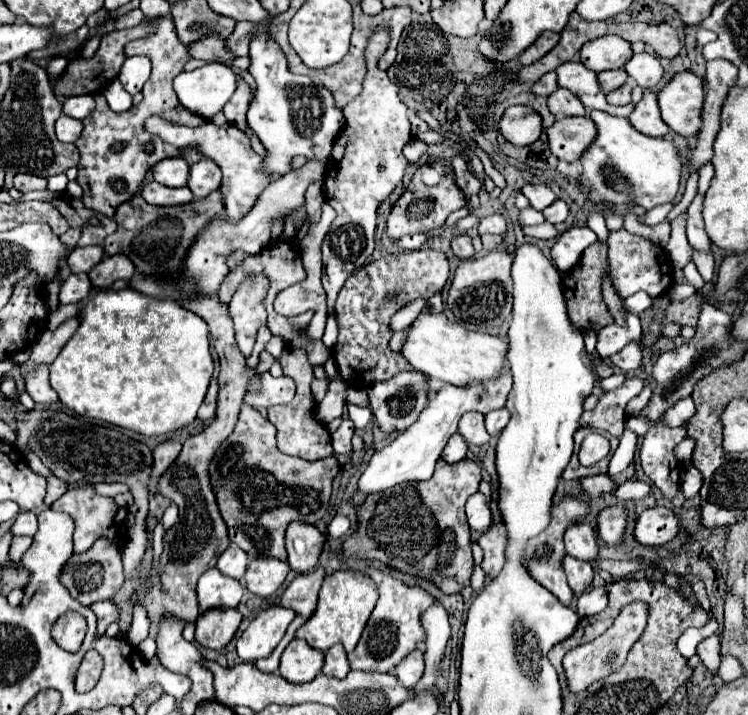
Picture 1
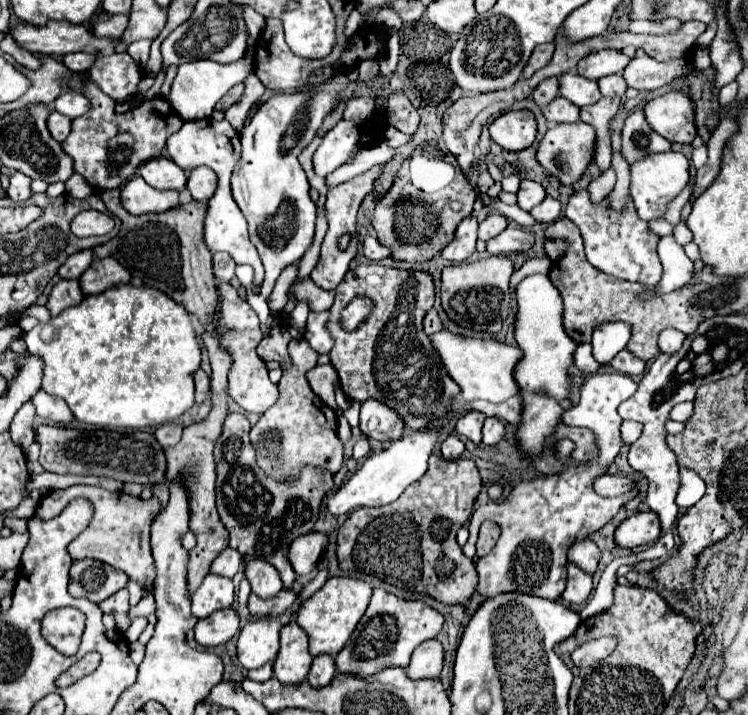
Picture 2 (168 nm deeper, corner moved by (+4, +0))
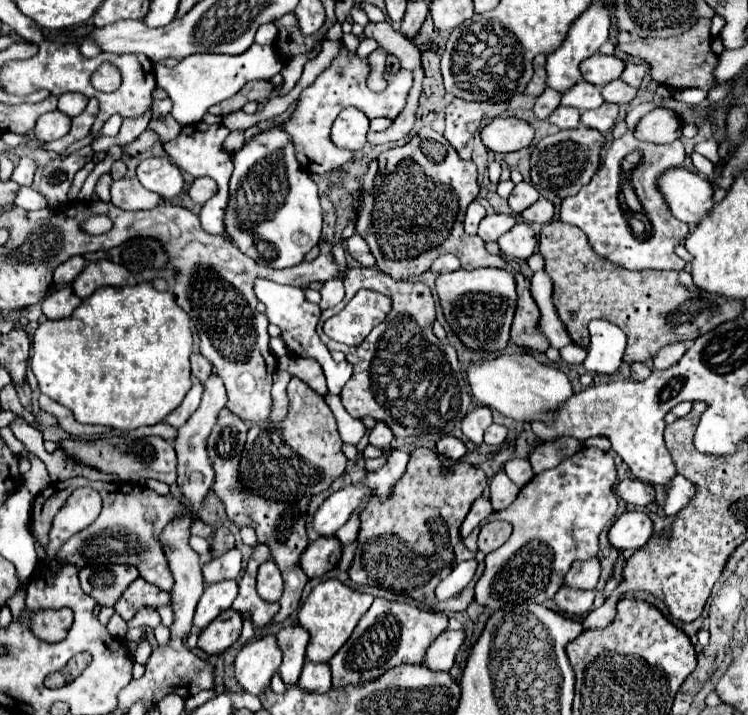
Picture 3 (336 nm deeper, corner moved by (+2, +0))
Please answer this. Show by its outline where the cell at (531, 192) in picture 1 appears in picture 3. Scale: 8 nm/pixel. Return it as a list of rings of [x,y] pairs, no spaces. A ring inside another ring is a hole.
[[[521,181],[519,185],[515,185],[515,189],[513,189],[511,197],[507,199],[507,203],[509,203],[509,207],[513,209],[513,213],[519,215],[519,213],[525,211],[529,205],[533,205],[537,199],[539,199],[537,189],[535,189],[531,183]]]

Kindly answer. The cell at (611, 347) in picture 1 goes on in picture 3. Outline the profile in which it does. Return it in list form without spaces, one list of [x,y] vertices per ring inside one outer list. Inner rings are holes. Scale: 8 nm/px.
[[[593,319],[589,323],[591,343],[587,347],[587,357],[581,363],[587,371],[611,375],[619,369],[625,351],[625,333],[619,327],[609,327],[609,321]]]

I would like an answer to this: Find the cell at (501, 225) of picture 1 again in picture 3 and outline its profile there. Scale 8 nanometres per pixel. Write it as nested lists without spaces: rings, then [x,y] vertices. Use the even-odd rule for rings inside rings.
[[[489,213],[487,217],[481,219],[477,235],[479,235],[485,243],[489,243],[489,241],[497,241],[497,239],[499,239],[503,233],[507,233],[515,223],[517,223],[517,219],[515,219],[513,215]]]

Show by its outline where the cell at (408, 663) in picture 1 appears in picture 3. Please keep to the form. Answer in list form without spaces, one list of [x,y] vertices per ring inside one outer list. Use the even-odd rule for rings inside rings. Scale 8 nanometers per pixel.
[[[443,631],[429,647],[425,663],[433,671],[449,671],[455,663],[455,655],[465,641],[465,631]]]

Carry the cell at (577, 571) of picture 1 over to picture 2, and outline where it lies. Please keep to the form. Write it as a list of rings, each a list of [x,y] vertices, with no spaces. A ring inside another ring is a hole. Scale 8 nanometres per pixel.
[[[567,565],[567,587],[563,591],[563,599],[567,603],[585,603],[591,593],[591,575],[579,569],[577,565]]]

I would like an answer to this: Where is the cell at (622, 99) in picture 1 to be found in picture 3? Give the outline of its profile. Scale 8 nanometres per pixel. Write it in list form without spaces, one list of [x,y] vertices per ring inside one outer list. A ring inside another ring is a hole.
[[[603,103],[599,109],[595,111],[585,111],[581,115],[581,123],[585,127],[591,127],[591,129],[597,129],[601,131],[603,135],[609,133],[617,121],[617,113],[619,113],[619,107],[613,105],[613,103]]]

